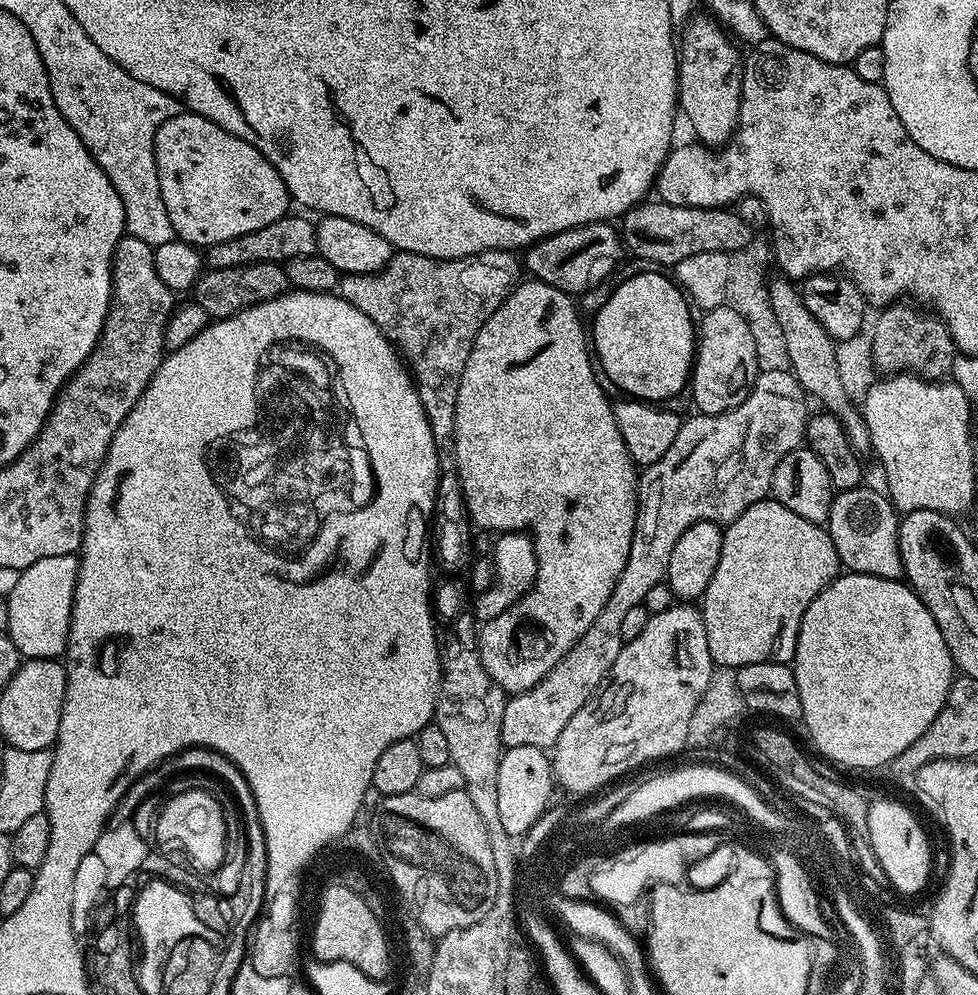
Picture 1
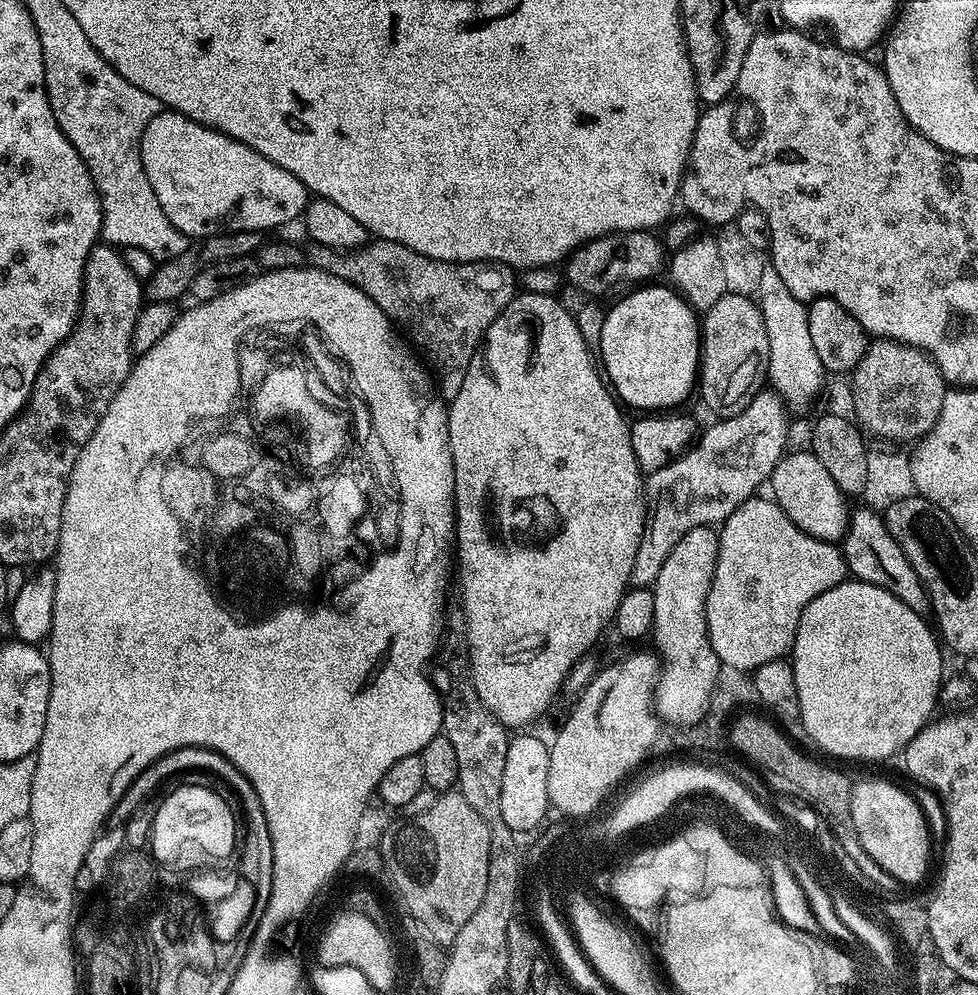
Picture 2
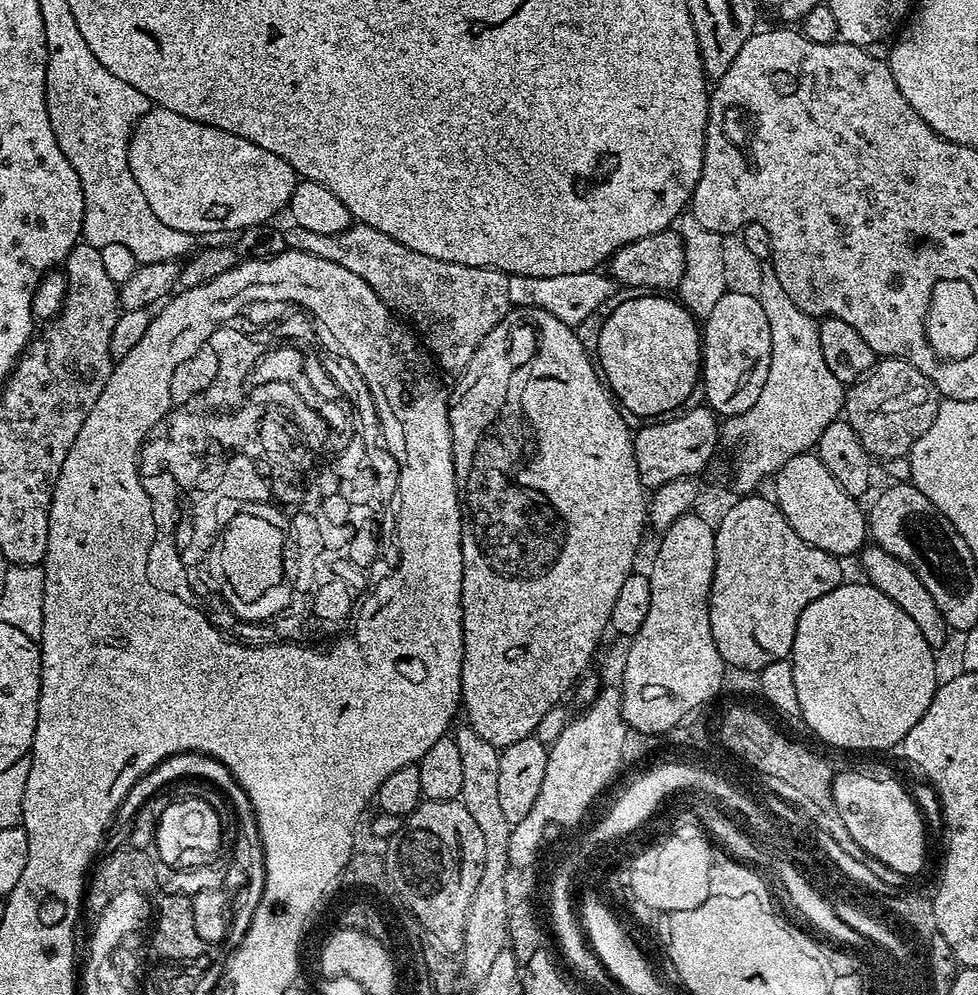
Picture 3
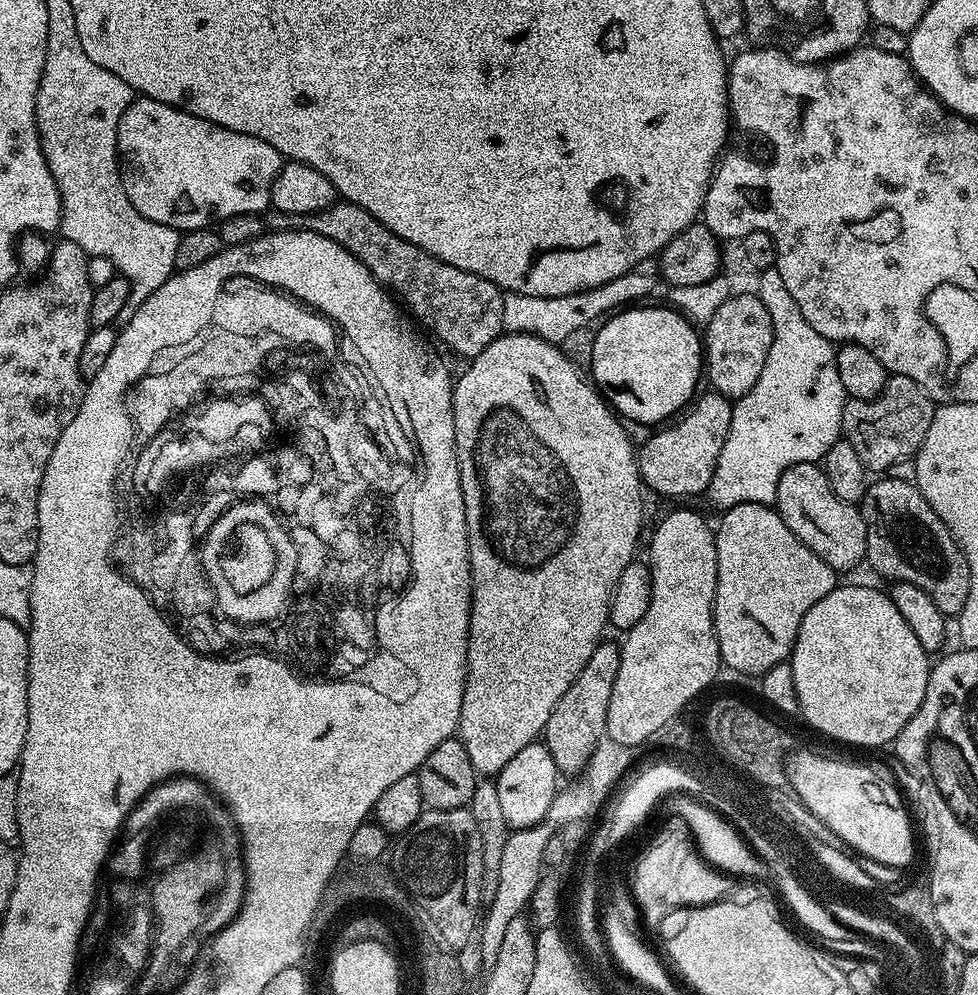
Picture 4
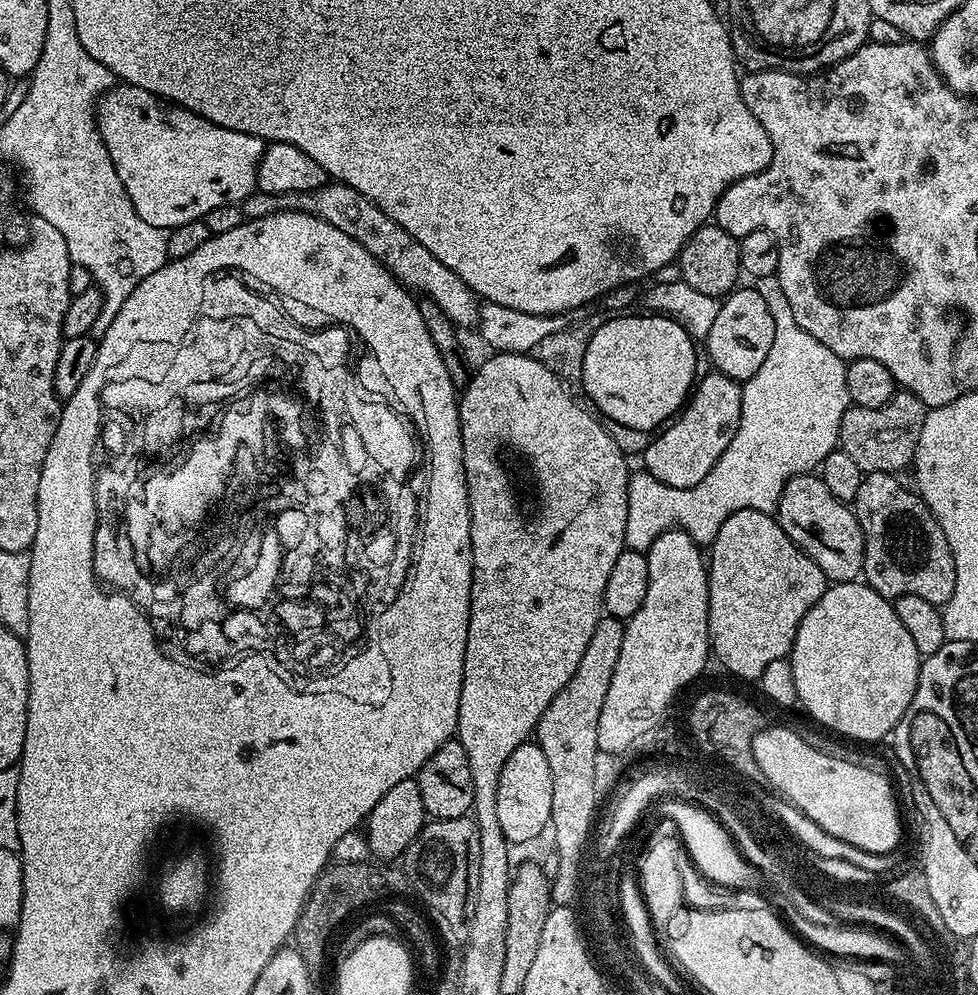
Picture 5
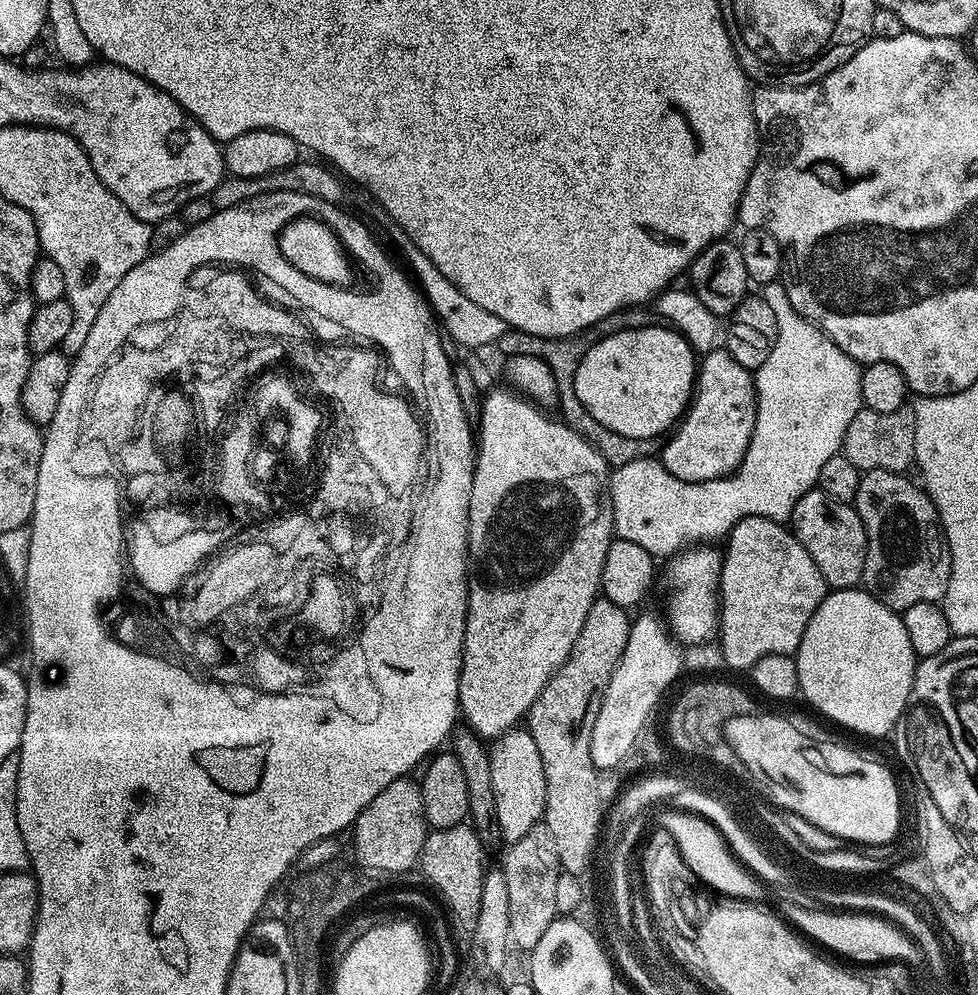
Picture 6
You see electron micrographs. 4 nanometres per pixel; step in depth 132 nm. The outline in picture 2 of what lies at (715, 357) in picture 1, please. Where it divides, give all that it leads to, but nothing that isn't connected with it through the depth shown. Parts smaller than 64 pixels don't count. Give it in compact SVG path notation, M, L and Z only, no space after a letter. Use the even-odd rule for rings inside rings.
M727 291L702 316L698 396L700 392L705 406L717 412L717 417L737 416L750 406L768 379L768 335L760 305L751 296Z

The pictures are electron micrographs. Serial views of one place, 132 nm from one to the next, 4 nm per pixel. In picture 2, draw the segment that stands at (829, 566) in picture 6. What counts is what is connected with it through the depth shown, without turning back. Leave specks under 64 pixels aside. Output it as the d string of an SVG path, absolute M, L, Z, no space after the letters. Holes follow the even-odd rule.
M789 451L785 454L774 466L770 477L771 488L771 499L784 511L786 518L798 526L798 530L810 534L810 538L824 540L827 544L843 541L848 529L849 505L844 505L844 493L838 490L838 486L834 486L834 478L830 478L826 466L818 462L812 451Z

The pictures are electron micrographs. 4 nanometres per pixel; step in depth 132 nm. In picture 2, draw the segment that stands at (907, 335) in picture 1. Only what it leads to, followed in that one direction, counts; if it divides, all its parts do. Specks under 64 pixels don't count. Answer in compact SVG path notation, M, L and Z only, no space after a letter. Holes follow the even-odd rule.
M873 339L862 362L858 362L858 366L852 369L850 379L855 419L869 433L872 431L873 437L884 442L916 442L923 438L938 422L942 398L950 390L940 368L929 353L900 340Z

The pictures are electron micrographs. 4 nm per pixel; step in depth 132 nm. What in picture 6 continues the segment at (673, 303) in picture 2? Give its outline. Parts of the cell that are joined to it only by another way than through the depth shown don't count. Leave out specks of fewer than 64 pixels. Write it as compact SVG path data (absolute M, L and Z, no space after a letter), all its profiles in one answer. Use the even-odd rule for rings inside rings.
M668 326L631 328L615 332L613 336L604 336L598 343L592 344L590 350L586 350L576 371L576 400L614 435L625 436L628 440L648 440L651 436L663 437L685 415L697 379L697 353L692 351L679 332Z

